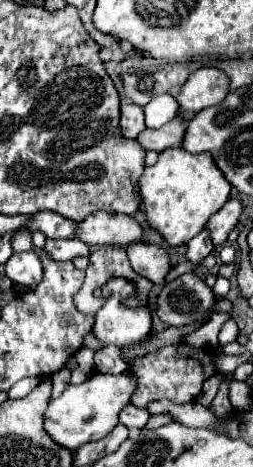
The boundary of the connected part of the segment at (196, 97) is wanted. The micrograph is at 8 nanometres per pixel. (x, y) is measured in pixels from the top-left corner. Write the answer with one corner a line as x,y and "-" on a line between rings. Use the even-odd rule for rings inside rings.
203,66
195,70
183,84
177,102
179,110
187,114
197,114
207,106
219,104
229,94
229,76
221,68

